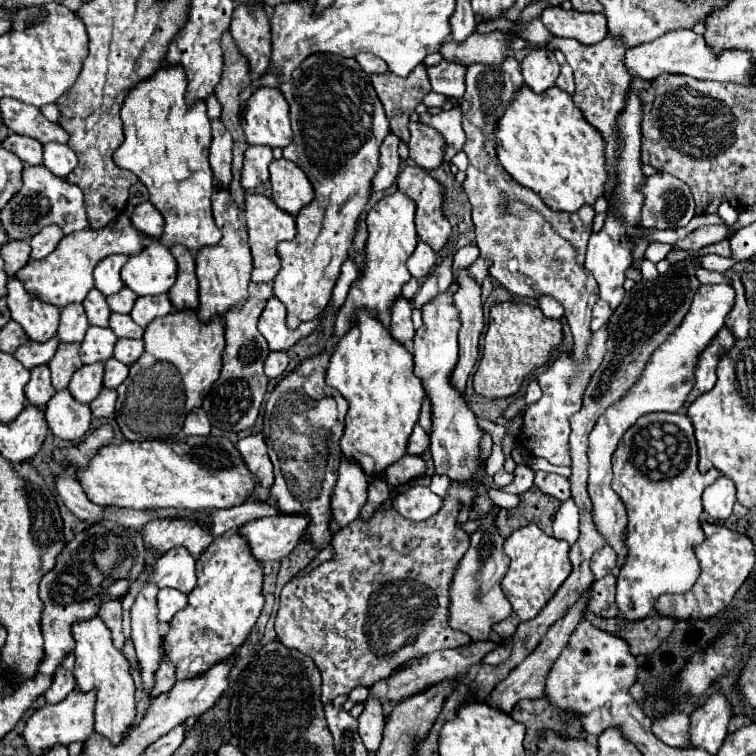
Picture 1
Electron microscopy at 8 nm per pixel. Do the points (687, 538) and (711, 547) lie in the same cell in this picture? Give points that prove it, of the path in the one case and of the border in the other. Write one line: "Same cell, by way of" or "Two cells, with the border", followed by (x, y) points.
Two cells, with the border (695, 584), (698, 576), (700, 576), (700, 563), (696, 558), (694, 548), (696, 544), (701, 544), (705, 538), (701, 522)

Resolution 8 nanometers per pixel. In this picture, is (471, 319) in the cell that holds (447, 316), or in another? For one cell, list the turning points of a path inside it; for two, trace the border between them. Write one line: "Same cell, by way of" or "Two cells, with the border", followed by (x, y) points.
Two cells, with the border (456, 281), (460, 288), (454, 294), (453, 299), (455, 307), (459, 310), (461, 328), (459, 329), (458, 363), (457, 366), (454, 366), (452, 372)

